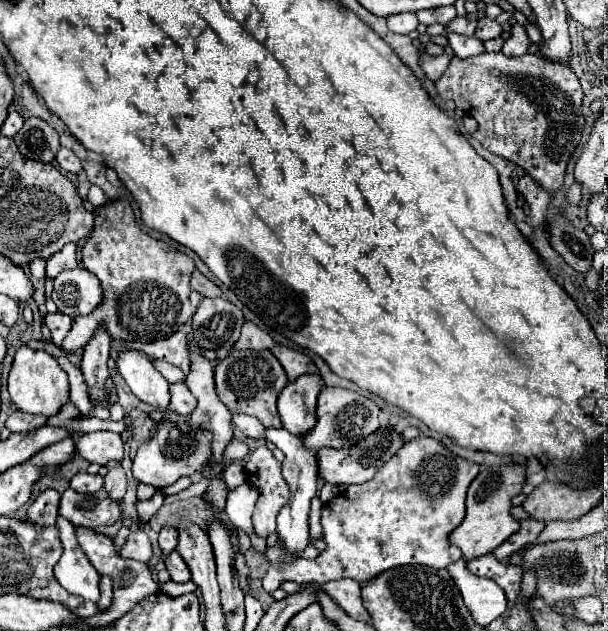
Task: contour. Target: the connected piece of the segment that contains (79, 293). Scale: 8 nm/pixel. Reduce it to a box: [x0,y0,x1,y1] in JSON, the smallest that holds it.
[53,269,101,317]

